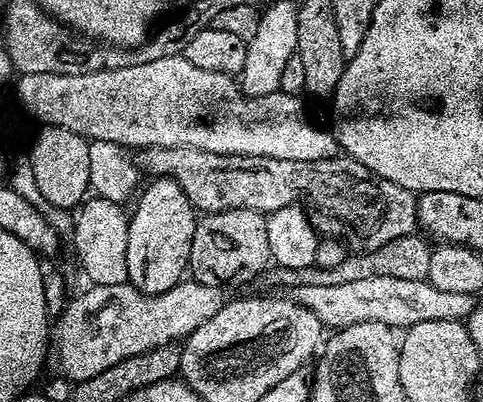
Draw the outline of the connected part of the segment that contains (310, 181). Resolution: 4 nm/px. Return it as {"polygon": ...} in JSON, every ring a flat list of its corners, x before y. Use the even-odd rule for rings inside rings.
{"polygon":[[141,147,135,152,134,162,140,173,148,177,173,179,186,193,197,212,225,211,226,209,254,209,271,213,296,204,304,208,317,236,337,239,349,252,369,252,395,238,406,237,417,230,416,200,413,192,378,177,357,159,337,157,322,161,282,161,278,157,246,157,206,153,193,147]]}

